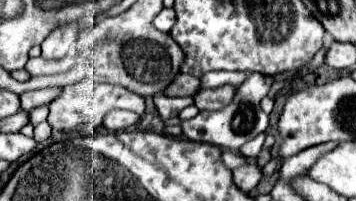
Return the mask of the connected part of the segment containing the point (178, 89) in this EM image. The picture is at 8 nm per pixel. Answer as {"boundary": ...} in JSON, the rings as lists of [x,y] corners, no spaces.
{"boundary":[[[180,73],[174,83],[164,91],[164,95],[168,97],[192,97],[200,91],[200,79],[198,77],[192,77],[192,75],[184,75]]]}

